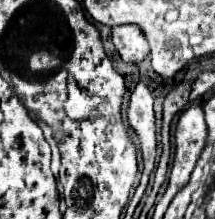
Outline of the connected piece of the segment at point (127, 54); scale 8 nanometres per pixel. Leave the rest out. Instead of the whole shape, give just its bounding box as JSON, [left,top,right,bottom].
[112,24,148,64]

